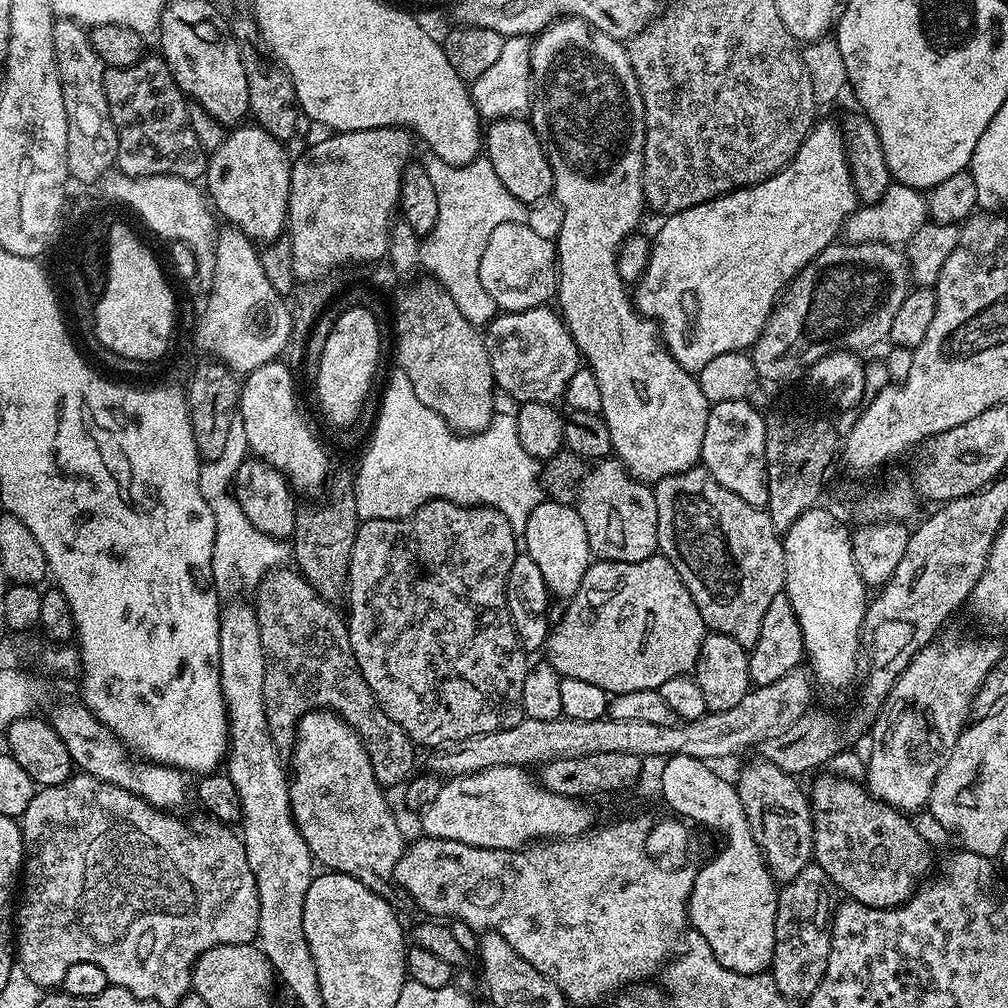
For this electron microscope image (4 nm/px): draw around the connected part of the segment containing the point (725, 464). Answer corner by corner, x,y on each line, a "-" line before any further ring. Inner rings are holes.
748,400
718,402
711,405
706,418
706,434
702,440
700,464
730,494
738,494
750,506
768,507
768,459
766,458
765,413

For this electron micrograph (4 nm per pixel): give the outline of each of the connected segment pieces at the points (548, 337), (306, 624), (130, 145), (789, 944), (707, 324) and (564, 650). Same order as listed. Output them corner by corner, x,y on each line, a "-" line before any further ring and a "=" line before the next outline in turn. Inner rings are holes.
547,303
521,312
501,311
486,328
492,378
497,389
512,392
524,402
555,405
563,397
570,378
582,367
578,346
572,343
561,313
-
512,348
520,348
512,356
=
284,566
265,574
254,588
254,609
265,650
266,722
273,742
281,753
291,753
296,727
307,712
335,712
360,736
378,783
389,786
403,781
412,772
412,759
417,752
412,739
394,718
383,712
366,678
362,678
350,646
345,617
341,613
339,616
332,609
335,607
320,597
299,571
289,568
=
159,54
145,55
134,66
104,70
106,102
110,106
110,118
118,134
118,154
115,167
125,176
182,176
186,180
199,181
208,171
208,159
204,147
198,142
198,134
190,126
189,99
168,69
168,63
=
815,862
807,864
794,878
783,881
776,897
776,921
774,922
774,954
770,975
778,990
793,1002
807,1001
818,990
826,974
832,945
832,904
834,885
832,880
=
817,119
812,125
810,134
802,142
798,154
778,174
774,174
768,180
752,184
749,188
738,188
734,192
727,192
725,196
719,196
705,204
690,206
690,210
682,210
663,221
664,225
661,226
660,233
652,240
652,254
648,270
635,285
634,303
641,314
659,324
660,335
664,337
664,345
668,348
668,353
688,372
698,374
702,366
706,366
706,362
711,362
713,358
718,358
718,354
751,349
753,342
759,338
761,333
760,324
764,325
764,319
771,318
780,297
784,295
792,280
815,256
822,254
822,250
837,243
844,223
848,220
848,215
856,211
858,207
856,183
852,180
852,167
848,165
846,132
841,125
840,128
832,120
=
657,554
642,562
597,559
595,562
589,563
586,574
579,580
577,588
580,589
577,590
576,597
569,602
564,617
557,624
555,621
554,627
549,631
546,645
547,663
552,664
556,673
562,678
578,678
582,682
590,682
590,686
598,686
609,694
641,692
642,690
654,692
662,686
662,682
670,682
670,678
689,675
695,669
696,659
702,650
702,642
706,635
704,619
702,614
698,614
698,606
694,606
694,598
690,598
690,590
686,590
686,582
682,582
678,570
674,570
674,566
665,556

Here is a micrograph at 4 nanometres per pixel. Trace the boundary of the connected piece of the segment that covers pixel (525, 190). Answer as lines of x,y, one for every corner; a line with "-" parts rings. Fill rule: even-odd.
507,116
489,123
486,128
486,159
494,166
502,184
523,204
534,205
553,195
554,174
544,152
544,143
527,119

